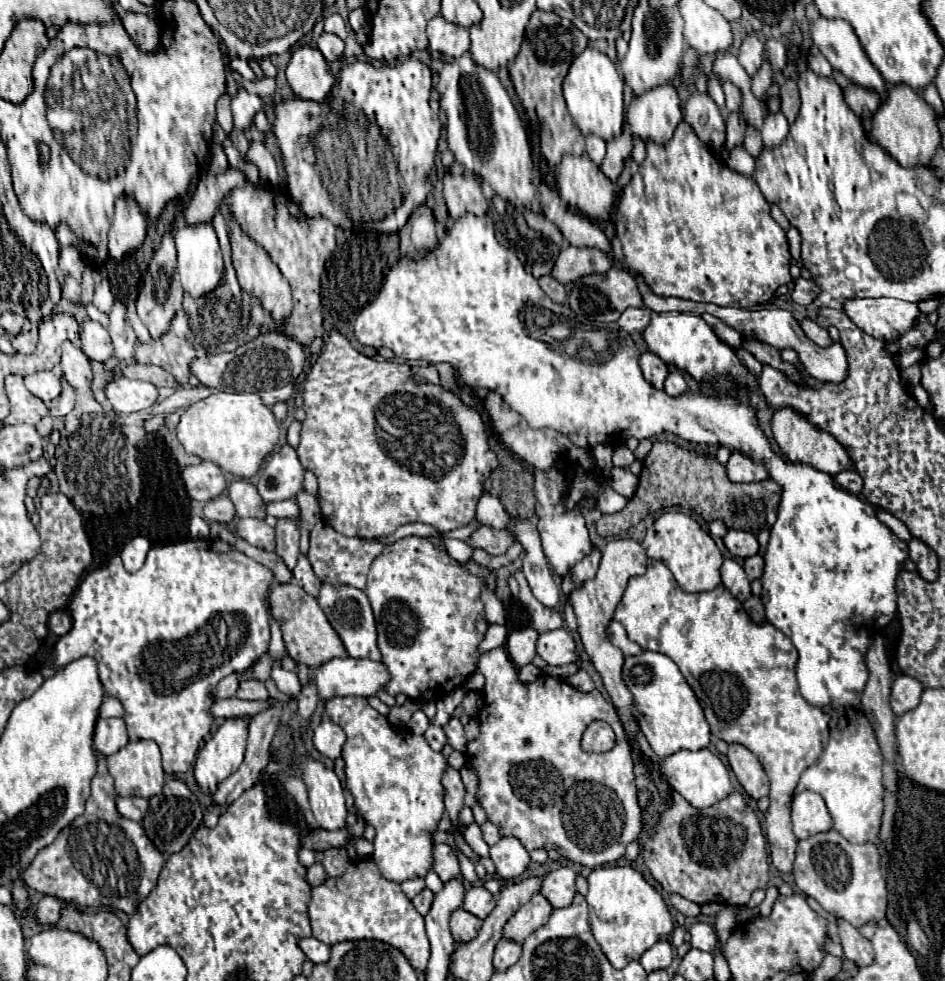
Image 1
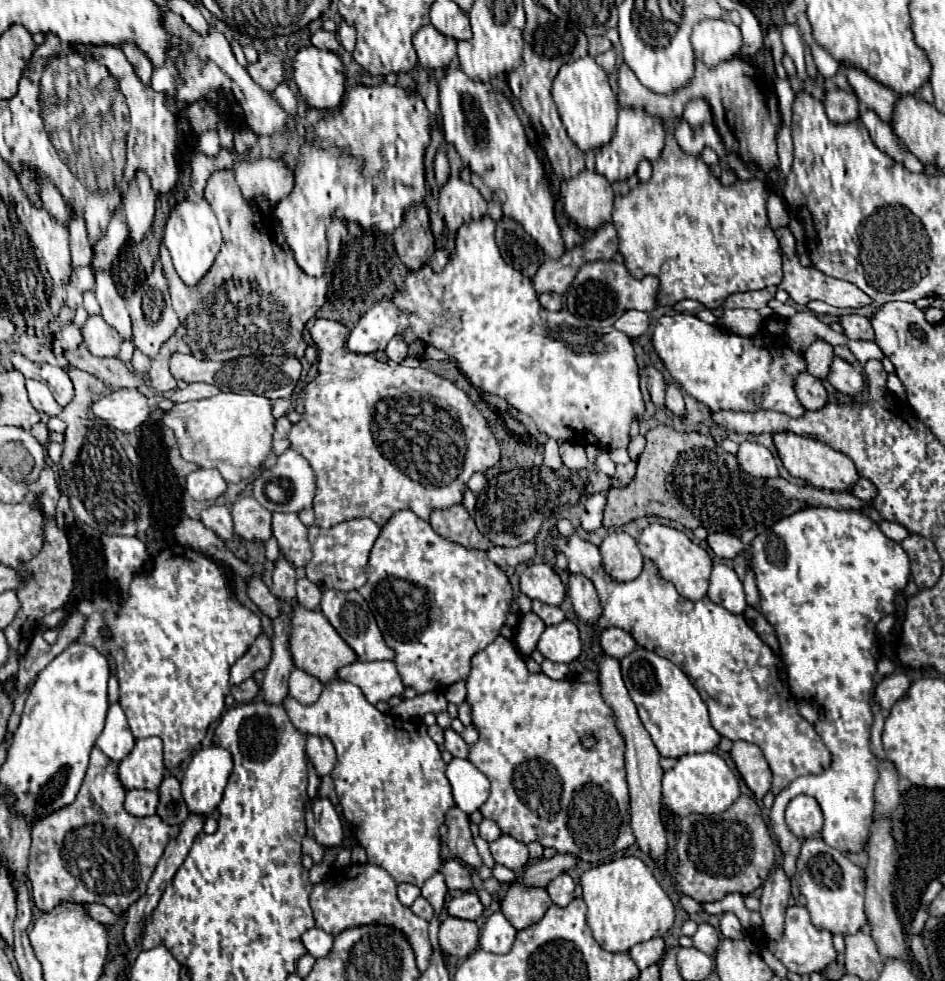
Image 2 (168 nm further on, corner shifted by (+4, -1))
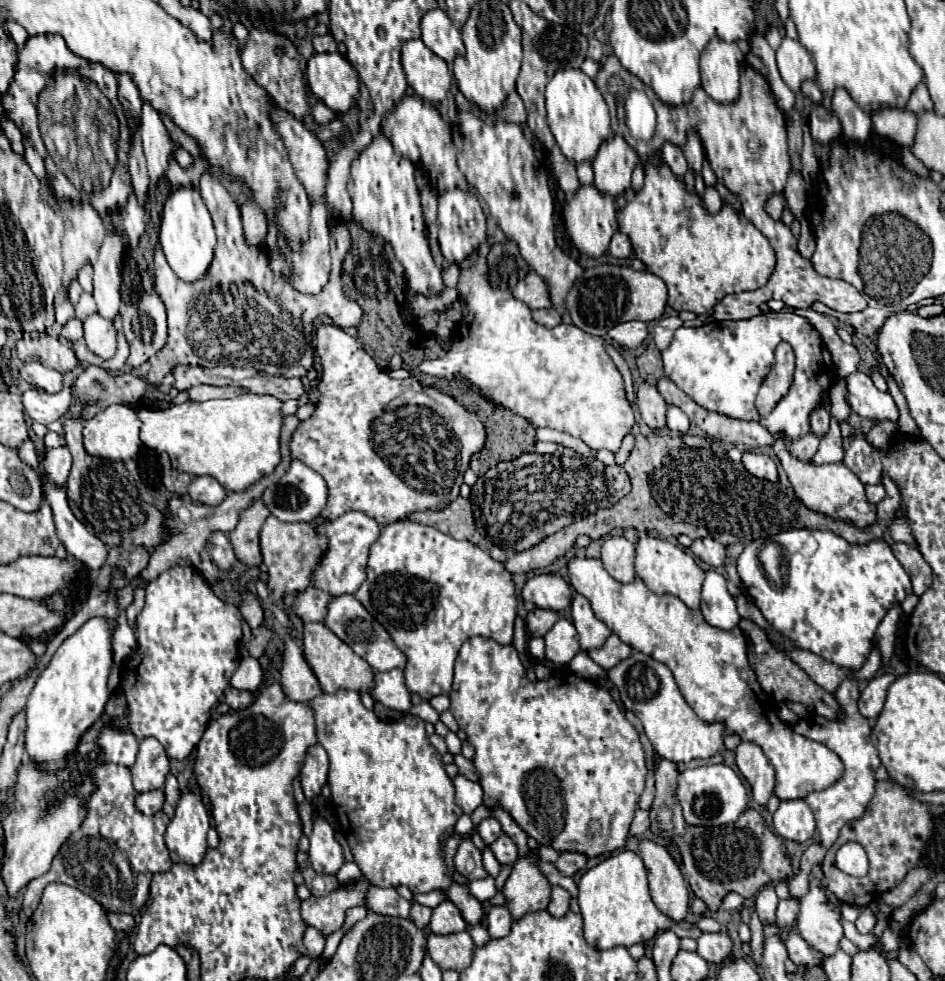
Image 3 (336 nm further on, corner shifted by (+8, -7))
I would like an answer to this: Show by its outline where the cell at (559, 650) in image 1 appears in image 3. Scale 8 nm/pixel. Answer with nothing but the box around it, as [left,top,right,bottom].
[544,618,580,666]

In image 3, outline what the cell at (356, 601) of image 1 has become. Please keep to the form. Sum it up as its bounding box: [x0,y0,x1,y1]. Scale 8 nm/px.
[326,594,406,672]

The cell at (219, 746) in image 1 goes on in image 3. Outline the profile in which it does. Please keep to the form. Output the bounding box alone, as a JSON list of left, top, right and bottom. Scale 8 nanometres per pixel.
[164,790,210,866]

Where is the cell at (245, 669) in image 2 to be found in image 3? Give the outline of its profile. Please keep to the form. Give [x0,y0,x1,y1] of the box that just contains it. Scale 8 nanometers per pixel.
[250,626,272,658]

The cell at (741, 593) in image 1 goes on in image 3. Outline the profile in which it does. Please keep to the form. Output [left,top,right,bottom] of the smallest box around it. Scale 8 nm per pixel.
[700,570,740,630]

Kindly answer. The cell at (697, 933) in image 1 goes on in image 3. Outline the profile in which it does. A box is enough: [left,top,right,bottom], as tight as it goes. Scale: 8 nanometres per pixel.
[698,932,732,964]

